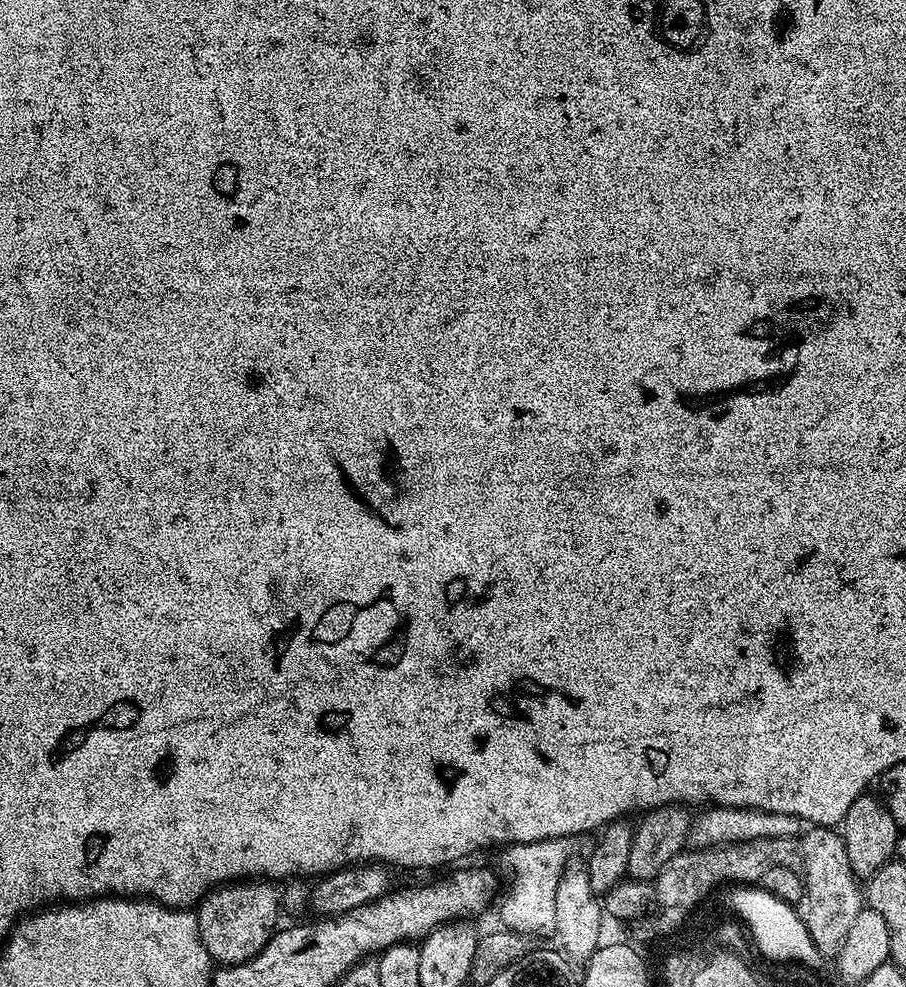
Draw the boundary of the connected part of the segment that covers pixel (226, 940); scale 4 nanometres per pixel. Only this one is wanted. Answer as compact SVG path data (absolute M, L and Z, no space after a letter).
M243 882L222 884L213 888L195 909L202 946L206 946L213 961L219 962L220 954L248 954L248 960L254 958L266 946L266 942L270 942L270 938L276 935L281 923L279 920L282 918L282 906L274 906L274 910L270 910L268 900L258 900L252 890L254 886L245 886Z

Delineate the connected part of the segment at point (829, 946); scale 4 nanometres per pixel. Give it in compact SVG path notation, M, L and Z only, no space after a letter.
M813 825L805 829L798 840L798 851L800 853L800 873L804 879L804 907L806 906L806 910L803 909L802 912L803 922L811 940L821 954L824 956L835 955L842 941L845 940L851 923L854 922L854 919L864 907L864 892L861 883L853 874L846 853L844 837L837 829L826 828L820 825Z

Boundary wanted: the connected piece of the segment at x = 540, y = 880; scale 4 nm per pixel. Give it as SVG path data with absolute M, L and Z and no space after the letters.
M548 840L548 848L540 848L538 842L529 844L509 844L503 849L500 864L512 875L512 889L499 901L500 921L503 927L511 932L523 932L526 936L539 938L555 933L554 908L548 892L548 872L556 870L560 856L556 856L554 844Z

